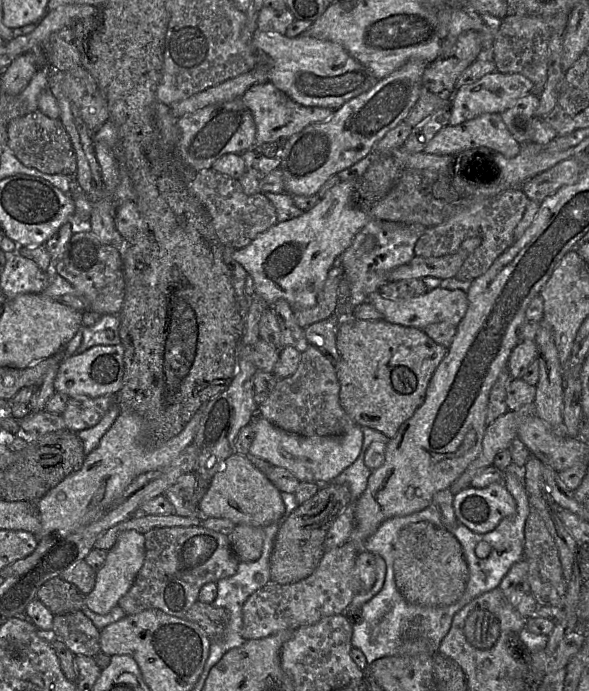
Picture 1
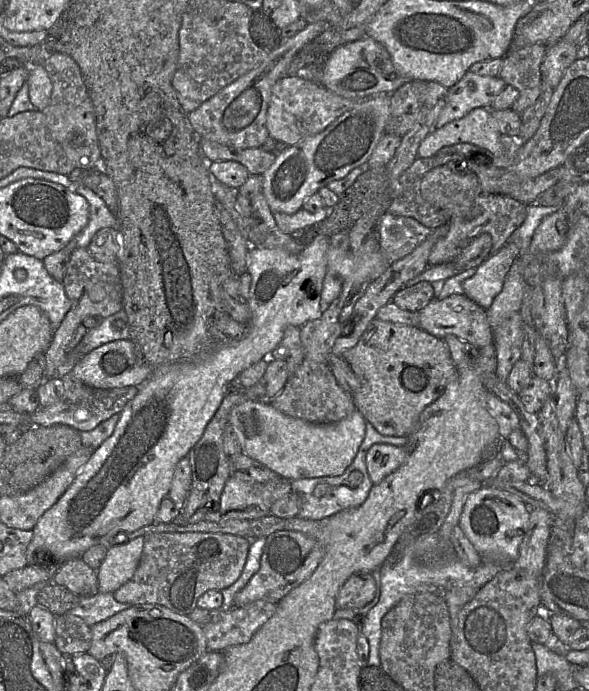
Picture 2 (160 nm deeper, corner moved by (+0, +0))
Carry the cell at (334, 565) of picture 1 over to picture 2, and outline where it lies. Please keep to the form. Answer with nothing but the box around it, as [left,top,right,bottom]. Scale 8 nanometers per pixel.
[202,601,277,652]

